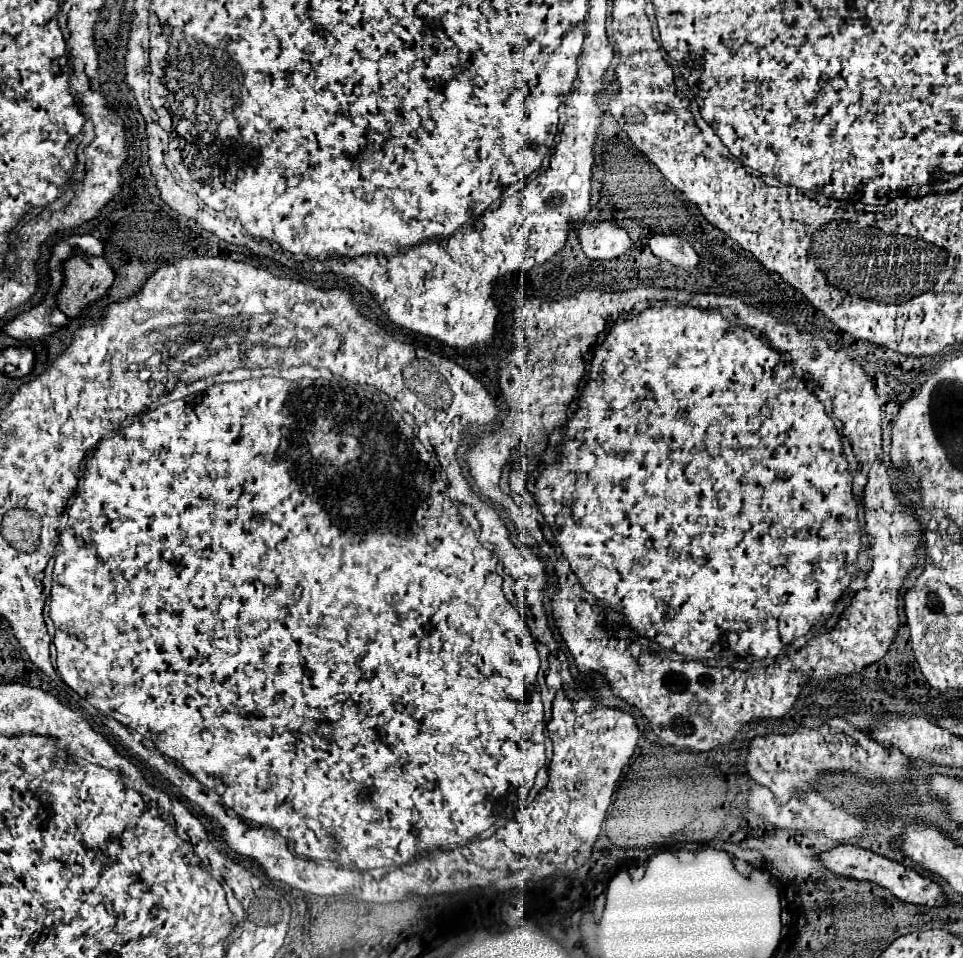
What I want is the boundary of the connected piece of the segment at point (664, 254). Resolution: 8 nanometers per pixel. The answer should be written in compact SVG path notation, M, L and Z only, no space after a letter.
M653 235L649 239L649 247L655 257L669 261L683 269L697 267L697 263L699 263L697 251L687 241L675 237L675 235Z

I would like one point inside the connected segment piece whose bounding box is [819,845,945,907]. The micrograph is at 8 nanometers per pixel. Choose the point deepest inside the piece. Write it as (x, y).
(905, 883)

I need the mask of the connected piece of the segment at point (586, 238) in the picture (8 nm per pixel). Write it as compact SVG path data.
M607 221L585 223L577 227L577 233L583 253L595 261L609 261L621 257L631 247L631 239L627 237L627 231Z

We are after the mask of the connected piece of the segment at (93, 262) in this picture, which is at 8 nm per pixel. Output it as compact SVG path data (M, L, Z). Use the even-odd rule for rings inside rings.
M77 253L71 255L63 263L63 285L55 295L57 307L67 315L67 317L77 317L81 315L81 309L101 295L111 287L113 283L113 271L109 263L103 257L87 255L87 253Z

